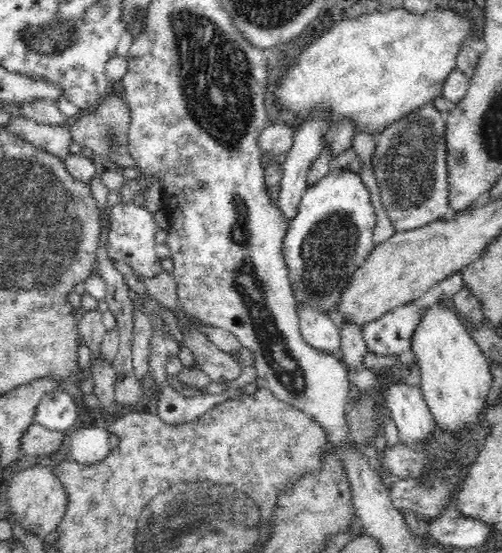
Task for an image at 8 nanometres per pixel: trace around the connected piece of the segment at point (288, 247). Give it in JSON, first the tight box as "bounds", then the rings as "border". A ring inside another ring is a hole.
{"bounds":[283,159,375,315],"border":[[[333,159],[329,174],[303,193],[283,242],[283,259],[297,306],[313,306],[327,315],[337,311],[337,302],[349,279],[375,248],[375,218],[375,208],[360,174],[340,168]]]}

